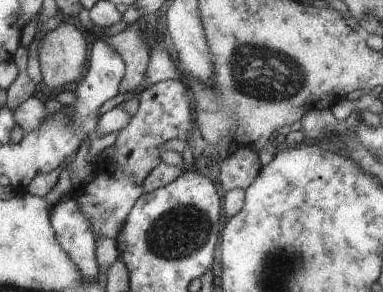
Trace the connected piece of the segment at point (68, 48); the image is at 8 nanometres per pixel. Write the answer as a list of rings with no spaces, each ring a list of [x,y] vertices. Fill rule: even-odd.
[[[63,22],[56,31],[41,34],[38,48],[43,83],[48,88],[62,88],[81,80],[88,60],[88,44],[84,34]]]

